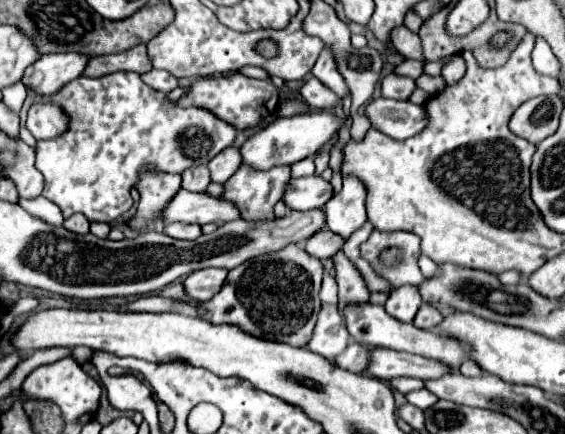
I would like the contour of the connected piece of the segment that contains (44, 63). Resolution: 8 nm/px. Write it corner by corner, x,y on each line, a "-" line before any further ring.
48,53
24,71
22,83
38,95
54,95
66,83
80,77
86,63
88,57
80,53

